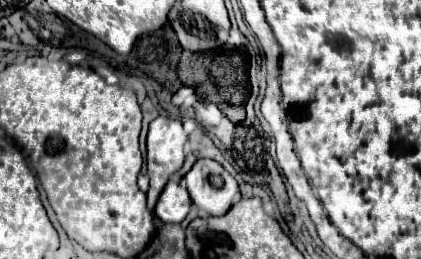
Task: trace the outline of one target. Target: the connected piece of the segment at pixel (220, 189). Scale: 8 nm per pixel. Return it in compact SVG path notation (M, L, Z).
M199 158L185 174L191 202L209 216L223 216L235 202L239 186L235 178L215 160Z

